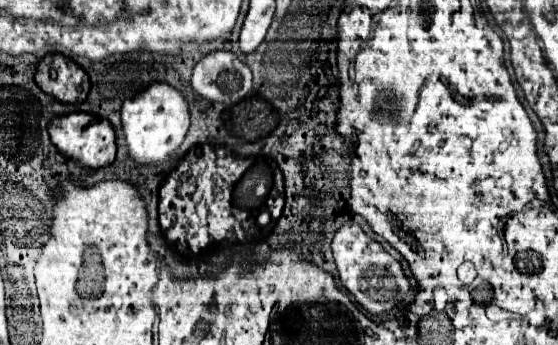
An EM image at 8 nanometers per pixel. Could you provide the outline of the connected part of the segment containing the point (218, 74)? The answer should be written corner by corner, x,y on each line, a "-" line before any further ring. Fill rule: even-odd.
215,50
197,62
191,86
207,100
235,104
249,94
253,74
251,68
233,52

